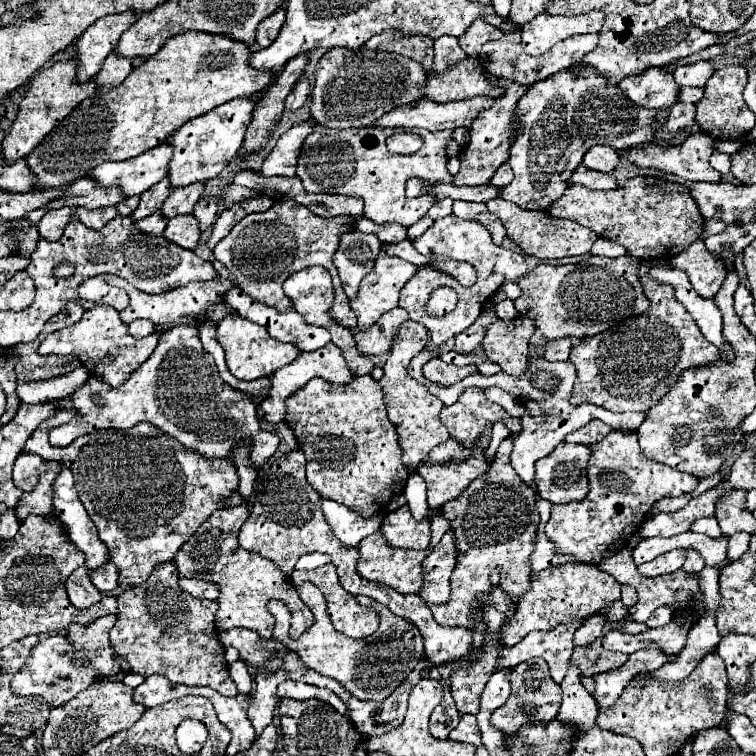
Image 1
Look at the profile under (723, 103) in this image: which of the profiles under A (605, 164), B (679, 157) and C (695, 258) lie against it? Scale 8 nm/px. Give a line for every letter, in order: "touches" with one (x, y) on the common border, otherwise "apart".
A: apart
B: touches (707, 135)
C: apart

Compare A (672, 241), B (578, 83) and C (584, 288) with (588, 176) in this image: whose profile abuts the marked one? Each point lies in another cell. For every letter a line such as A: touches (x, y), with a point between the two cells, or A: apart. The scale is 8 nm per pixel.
A: touches (591, 187)
B: touches (573, 173)
C: apart

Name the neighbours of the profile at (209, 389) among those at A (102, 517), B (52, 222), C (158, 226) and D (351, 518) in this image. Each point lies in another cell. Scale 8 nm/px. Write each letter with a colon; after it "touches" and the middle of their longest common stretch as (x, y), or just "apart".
A: touches (164, 433)
B: apart
C: apart
D: apart

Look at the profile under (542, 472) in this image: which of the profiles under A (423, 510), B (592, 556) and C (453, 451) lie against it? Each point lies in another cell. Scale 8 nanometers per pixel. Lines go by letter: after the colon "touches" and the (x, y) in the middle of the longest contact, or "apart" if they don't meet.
A: apart
B: touches (588, 483)
C: apart

